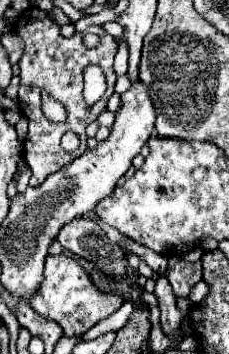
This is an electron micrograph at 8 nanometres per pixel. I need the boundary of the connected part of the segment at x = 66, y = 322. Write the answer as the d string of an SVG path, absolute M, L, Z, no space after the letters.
M47 256L43 276L45 278L37 294L31 298L31 308L43 318L55 320L63 328L65 336L83 336L89 328L93 328L99 320L109 318L123 304L123 296L119 292L101 292L93 284L89 272L79 266L71 256Z

